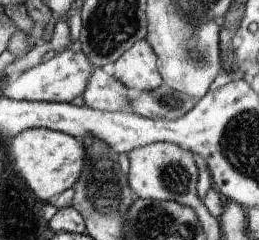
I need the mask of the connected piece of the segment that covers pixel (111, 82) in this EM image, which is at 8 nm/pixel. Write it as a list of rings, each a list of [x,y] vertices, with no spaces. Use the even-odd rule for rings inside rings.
[[[94,67],[83,95],[86,105],[101,112],[132,111],[128,88],[102,67]]]

